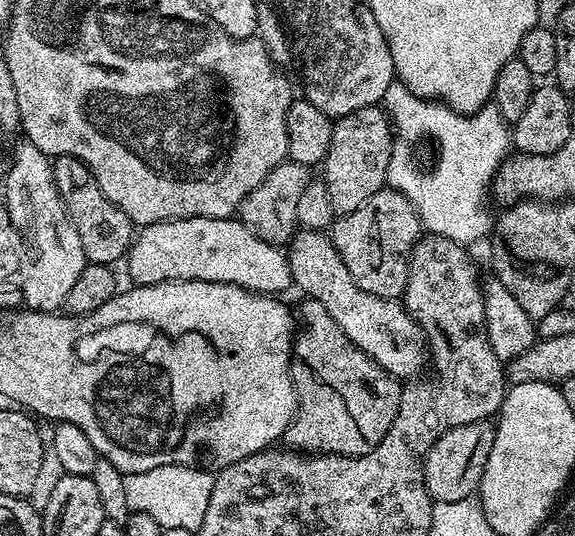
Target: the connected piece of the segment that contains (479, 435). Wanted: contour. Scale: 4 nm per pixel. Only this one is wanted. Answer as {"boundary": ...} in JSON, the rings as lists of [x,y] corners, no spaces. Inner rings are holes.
{"boundary":[[[484,420],[455,426],[436,440],[423,462],[423,479],[432,503],[465,500],[478,491],[485,460],[489,460],[489,452],[493,452],[494,439],[495,422]]]}

